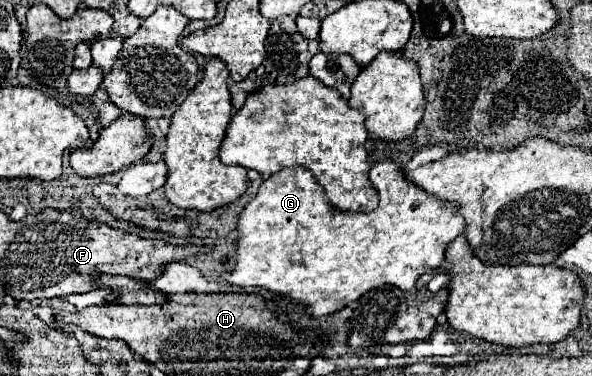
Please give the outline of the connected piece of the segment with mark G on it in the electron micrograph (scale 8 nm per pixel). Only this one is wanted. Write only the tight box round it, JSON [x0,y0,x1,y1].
[221,161,465,317]

